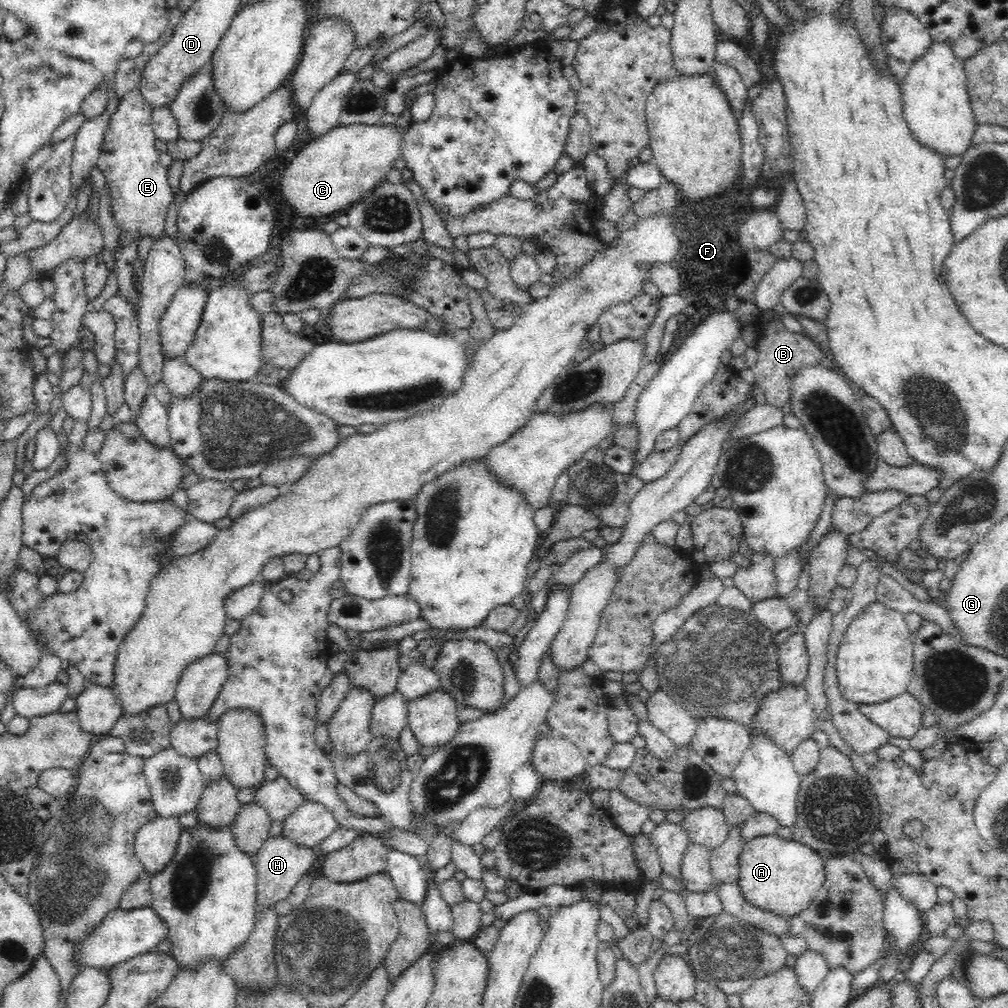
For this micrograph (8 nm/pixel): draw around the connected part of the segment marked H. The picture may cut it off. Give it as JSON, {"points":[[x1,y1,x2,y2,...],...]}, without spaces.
{"points":[[282,832,278,836,269,836,255,854,257,870,257,908,273,907,276,902,286,898,290,890,298,884,299,878,312,873,317,868,319,855,316,849,300,846,286,838]]}

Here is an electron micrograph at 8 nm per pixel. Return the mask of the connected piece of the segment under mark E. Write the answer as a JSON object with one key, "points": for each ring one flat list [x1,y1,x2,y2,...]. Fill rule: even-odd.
{"points":[[139,86,121,96,118,108,107,126,97,160,107,180,114,220,121,230,119,239,125,245,146,234,158,238,164,232,166,210,172,202,173,191,168,183,167,168,160,162,160,154,154,147,157,137,152,126,152,111,150,103,140,94]]}

